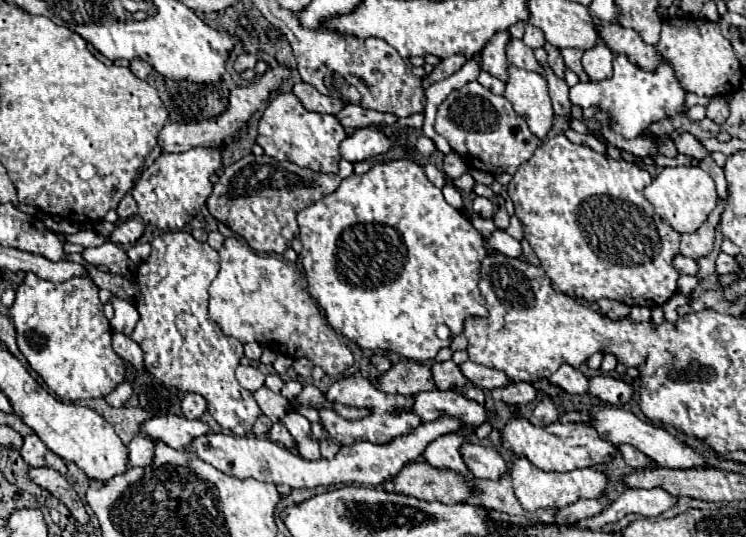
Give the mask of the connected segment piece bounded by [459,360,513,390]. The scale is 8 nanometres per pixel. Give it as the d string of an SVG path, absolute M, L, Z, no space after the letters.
M471 360L463 362L459 368L469 378L471 384L475 384L475 386L479 386L483 390L495 390L495 388L503 388L503 386L513 384L513 380L505 376L505 372L501 372L497 368L487 368L487 366L475 364Z

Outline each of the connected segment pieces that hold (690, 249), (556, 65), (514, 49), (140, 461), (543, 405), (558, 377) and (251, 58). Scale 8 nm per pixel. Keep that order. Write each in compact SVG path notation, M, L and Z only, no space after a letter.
M727 199L721 200L711 212L705 224L695 232L695 234L683 234L681 236L681 244L679 244L679 252L683 256L689 256L693 260L707 256L713 250L713 236L715 236L715 226L720 222L720 217L727 204Z
M545 44L545 50L547 50L547 64L549 64L549 68L555 72L555 76L557 78L563 78L563 74L565 74L565 64L563 64L563 58L561 58L561 54L559 54L559 48L555 48L555 46L551 46L551 44Z
M513 38L509 44L507 44L507 58L513 66L517 68L525 68L525 70L531 70L531 72L537 72L537 74L543 74L543 66L535 60L533 56L533 50L527 48L521 40Z
M137 434L131 442L129 442L129 462L131 466L147 466L153 460L153 452L155 452L155 442L143 434Z
M545 398L537 404L537 408L533 410L529 422L535 424L535 426L547 426L551 422L555 422L559 418L559 412L557 412L557 404L551 400L551 398Z
M563 364L555 374L549 376L549 380L569 394L587 392L587 378L577 368L571 368L569 364Z
M241 52L241 54L237 56L237 60L235 60L235 70L241 74L241 72L247 70L247 68L255 68L255 64L257 64L257 56L255 56L255 54Z

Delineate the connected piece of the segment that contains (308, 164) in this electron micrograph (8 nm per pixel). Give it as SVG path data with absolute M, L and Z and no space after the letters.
M293 92L277 94L269 106L265 108L259 120L257 144L265 150L267 156L275 160L287 160L301 168L309 168L315 172L339 172L339 144L345 138L345 128L331 114L319 114L303 108L299 98Z

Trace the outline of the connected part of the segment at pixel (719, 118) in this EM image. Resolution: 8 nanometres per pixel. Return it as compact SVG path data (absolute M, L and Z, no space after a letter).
M713 98L711 104L707 106L707 116L715 122L715 124L725 124L727 116L729 116L729 108L727 102L723 98Z

